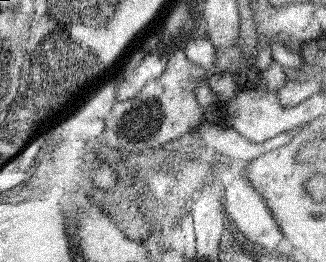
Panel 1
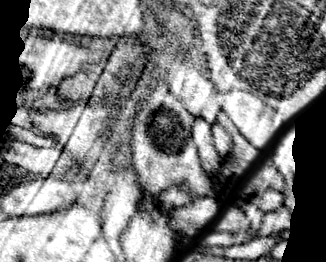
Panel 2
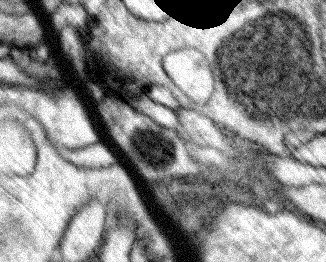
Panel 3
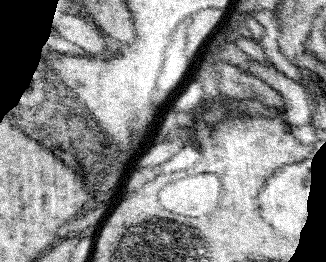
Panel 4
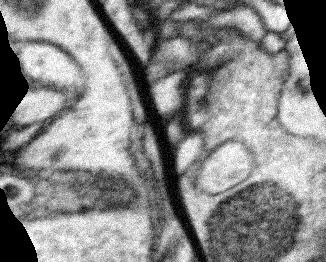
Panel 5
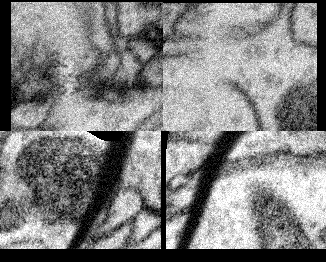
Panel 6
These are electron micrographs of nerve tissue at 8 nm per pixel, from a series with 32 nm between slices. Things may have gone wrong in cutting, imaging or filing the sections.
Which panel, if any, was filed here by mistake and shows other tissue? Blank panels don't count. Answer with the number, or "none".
none

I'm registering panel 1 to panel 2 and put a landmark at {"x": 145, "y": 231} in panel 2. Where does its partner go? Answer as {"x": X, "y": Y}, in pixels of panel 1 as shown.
{"x": 246, "y": 119}

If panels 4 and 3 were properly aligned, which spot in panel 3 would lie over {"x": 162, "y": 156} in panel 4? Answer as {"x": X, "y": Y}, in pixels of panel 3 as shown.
{"x": 169, "y": 114}

